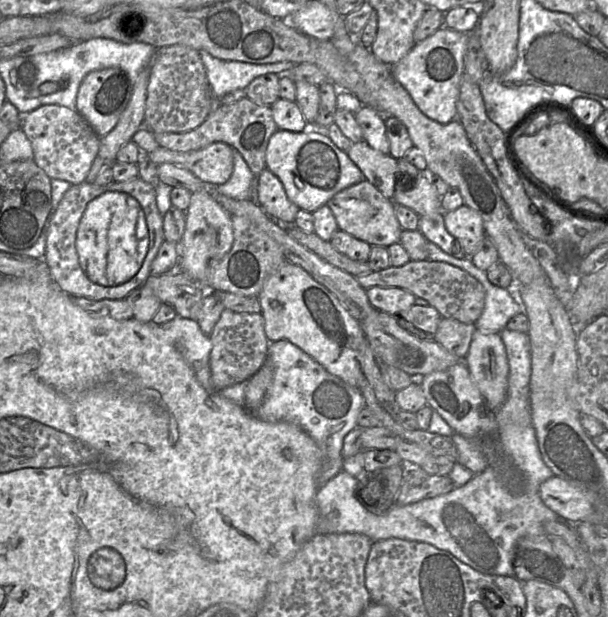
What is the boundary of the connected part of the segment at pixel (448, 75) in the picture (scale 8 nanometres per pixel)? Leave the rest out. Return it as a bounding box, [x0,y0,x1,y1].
[389,26,466,124]

